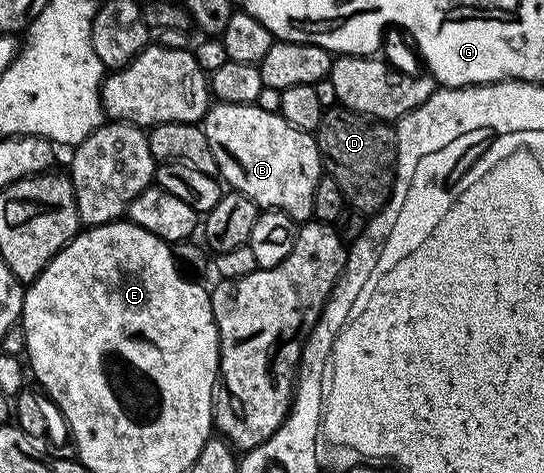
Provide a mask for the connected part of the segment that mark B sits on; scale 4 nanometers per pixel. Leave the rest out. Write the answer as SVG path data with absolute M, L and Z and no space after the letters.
M224 101L212 104L201 124L205 131L205 139L209 139L209 147L213 150L213 159L217 159L218 176L234 192L243 193L264 210L280 209L297 223L312 220L313 191L317 191L319 178L325 173L323 160L312 134L293 127L293 123L286 121L282 113L261 111L261 107L256 104L234 105Z

